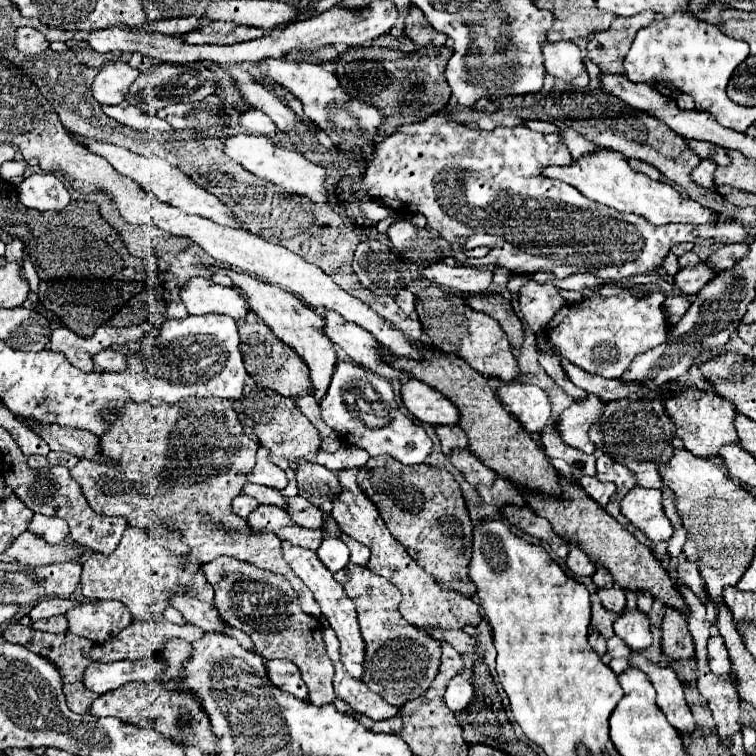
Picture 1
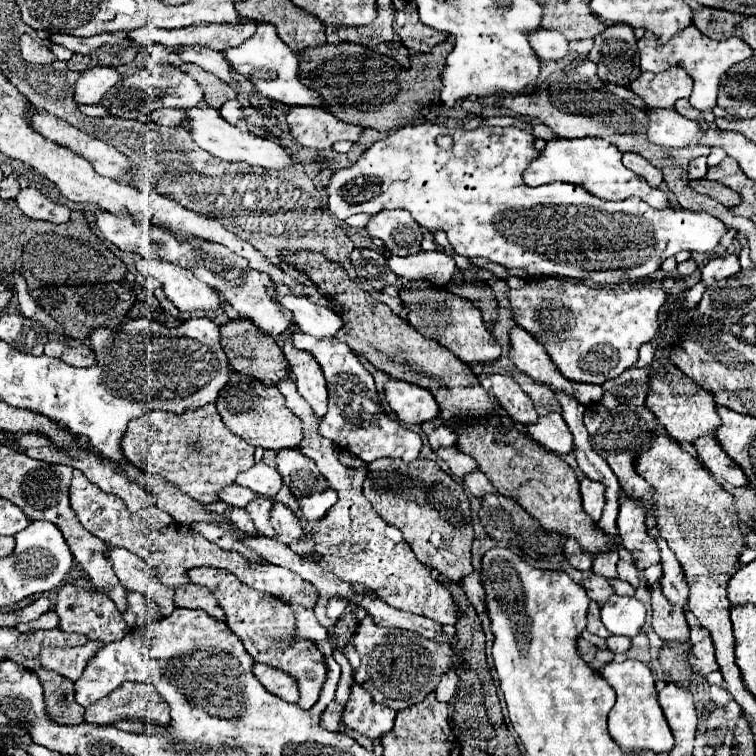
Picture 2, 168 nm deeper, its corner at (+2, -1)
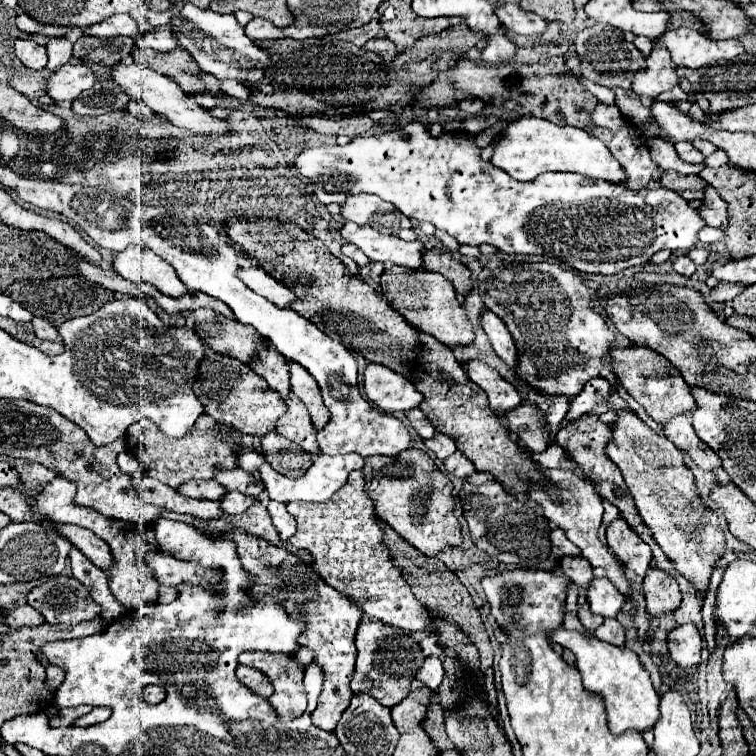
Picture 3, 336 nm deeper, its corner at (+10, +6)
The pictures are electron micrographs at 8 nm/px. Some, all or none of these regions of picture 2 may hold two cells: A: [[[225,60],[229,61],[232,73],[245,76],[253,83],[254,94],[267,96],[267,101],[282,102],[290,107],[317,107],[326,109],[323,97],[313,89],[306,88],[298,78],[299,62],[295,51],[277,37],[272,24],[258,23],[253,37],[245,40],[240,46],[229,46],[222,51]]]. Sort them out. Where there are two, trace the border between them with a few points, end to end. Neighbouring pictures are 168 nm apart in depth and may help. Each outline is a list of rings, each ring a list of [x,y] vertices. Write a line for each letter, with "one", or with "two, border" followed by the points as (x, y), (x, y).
A: one

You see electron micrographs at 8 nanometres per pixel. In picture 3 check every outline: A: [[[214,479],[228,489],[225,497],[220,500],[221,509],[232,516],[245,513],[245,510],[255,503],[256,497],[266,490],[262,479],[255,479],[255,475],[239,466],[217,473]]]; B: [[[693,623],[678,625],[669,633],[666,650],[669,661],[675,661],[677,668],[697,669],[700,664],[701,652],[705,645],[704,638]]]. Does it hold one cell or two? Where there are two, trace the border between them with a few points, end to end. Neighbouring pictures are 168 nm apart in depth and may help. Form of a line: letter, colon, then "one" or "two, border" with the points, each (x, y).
A: two, border (228, 491), (240, 490), (255, 498)
B: one

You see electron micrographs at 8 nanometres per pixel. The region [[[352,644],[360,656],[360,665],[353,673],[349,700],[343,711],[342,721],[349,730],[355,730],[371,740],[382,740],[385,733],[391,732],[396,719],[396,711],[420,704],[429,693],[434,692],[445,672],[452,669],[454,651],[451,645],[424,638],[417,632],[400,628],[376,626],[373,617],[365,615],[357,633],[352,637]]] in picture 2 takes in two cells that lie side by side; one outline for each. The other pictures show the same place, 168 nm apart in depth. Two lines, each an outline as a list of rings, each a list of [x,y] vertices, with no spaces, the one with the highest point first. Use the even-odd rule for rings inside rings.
[[[369,615],[363,617],[357,633],[352,637],[352,644],[360,656],[360,665],[352,676],[354,683],[359,684],[366,692],[369,692],[376,702],[385,704],[388,708],[396,711],[409,708],[414,704],[420,704],[422,700],[425,700],[429,693],[435,691],[445,672],[452,669],[454,662],[454,651],[450,644],[429,640],[417,632],[376,626],[373,617]]]
[[[352,683],[350,688],[349,700],[343,711],[342,721],[349,730],[355,730],[371,740],[382,740],[385,733],[391,732],[396,719],[396,710],[388,708],[385,704],[376,702],[373,696],[366,692],[363,687],[357,683]]]

